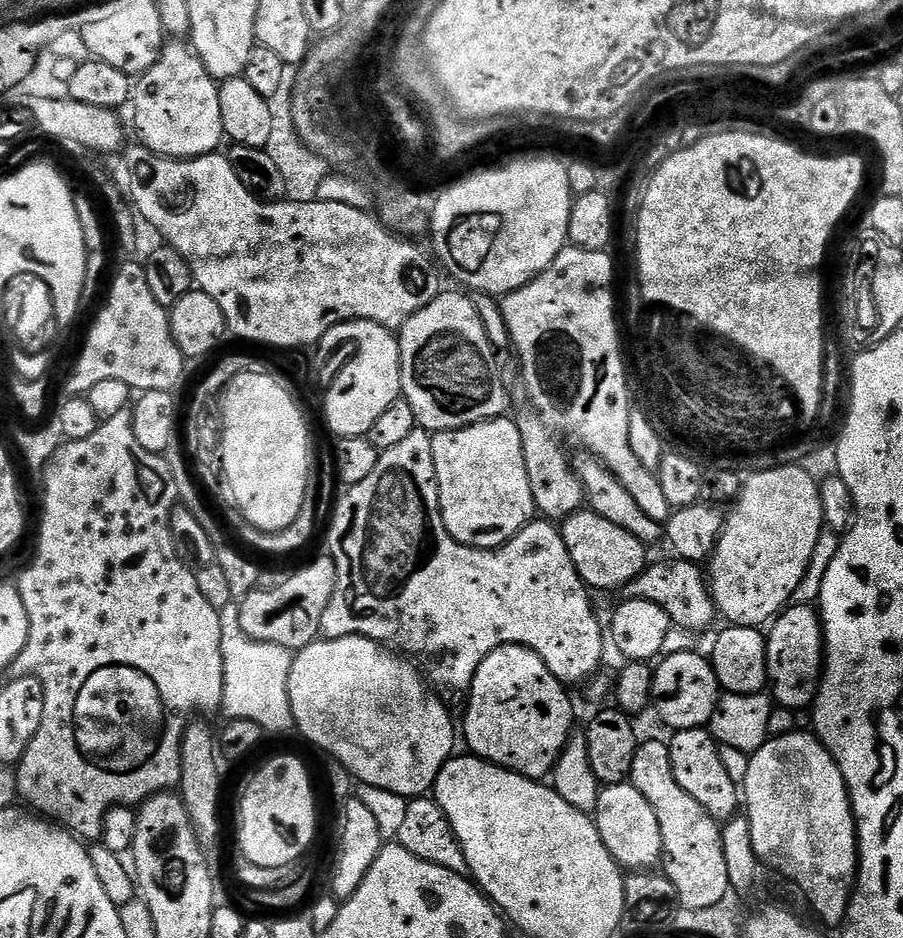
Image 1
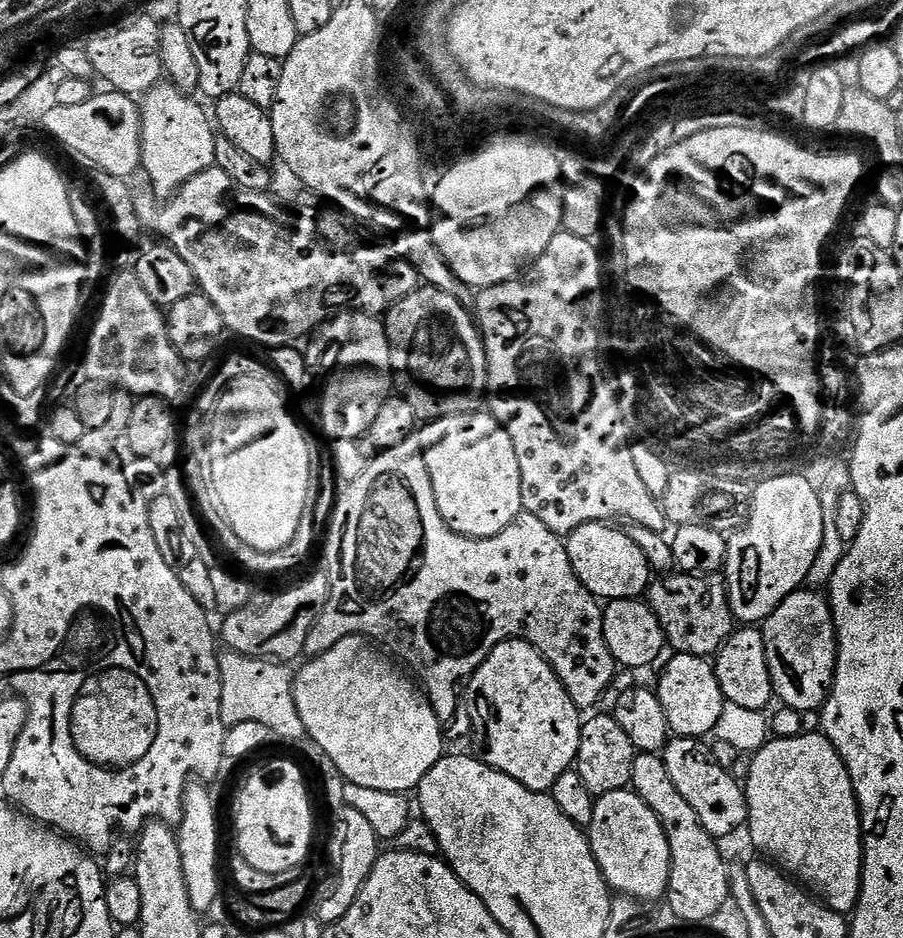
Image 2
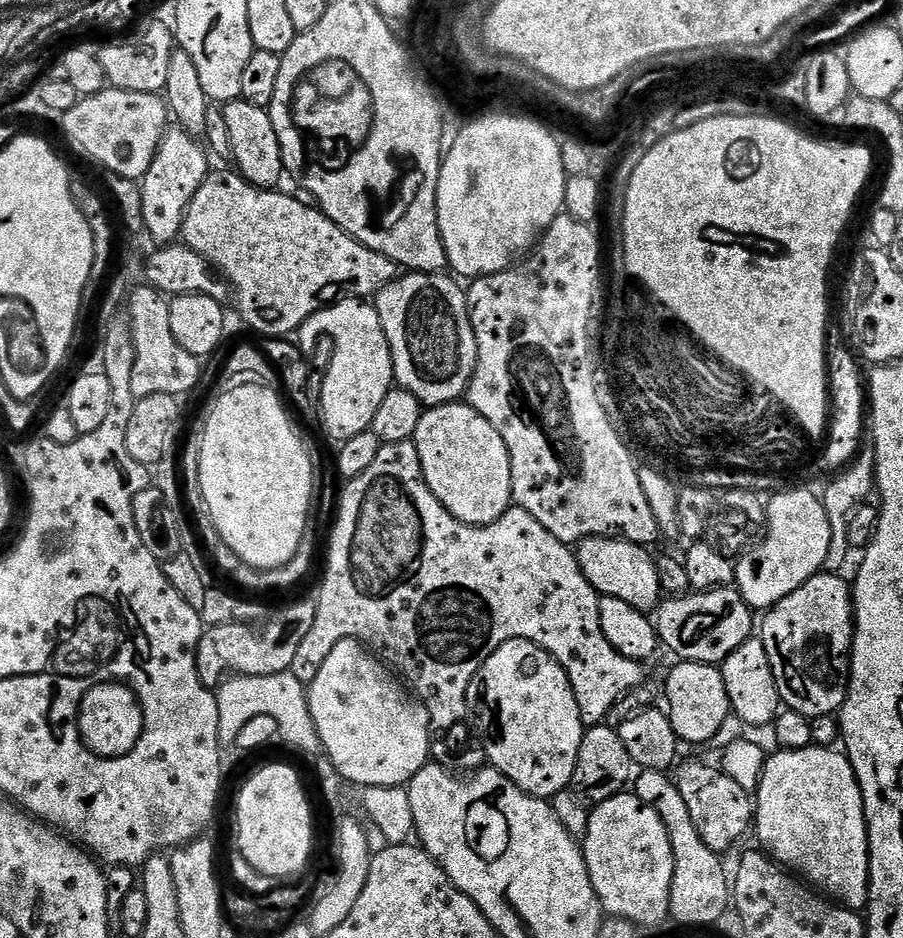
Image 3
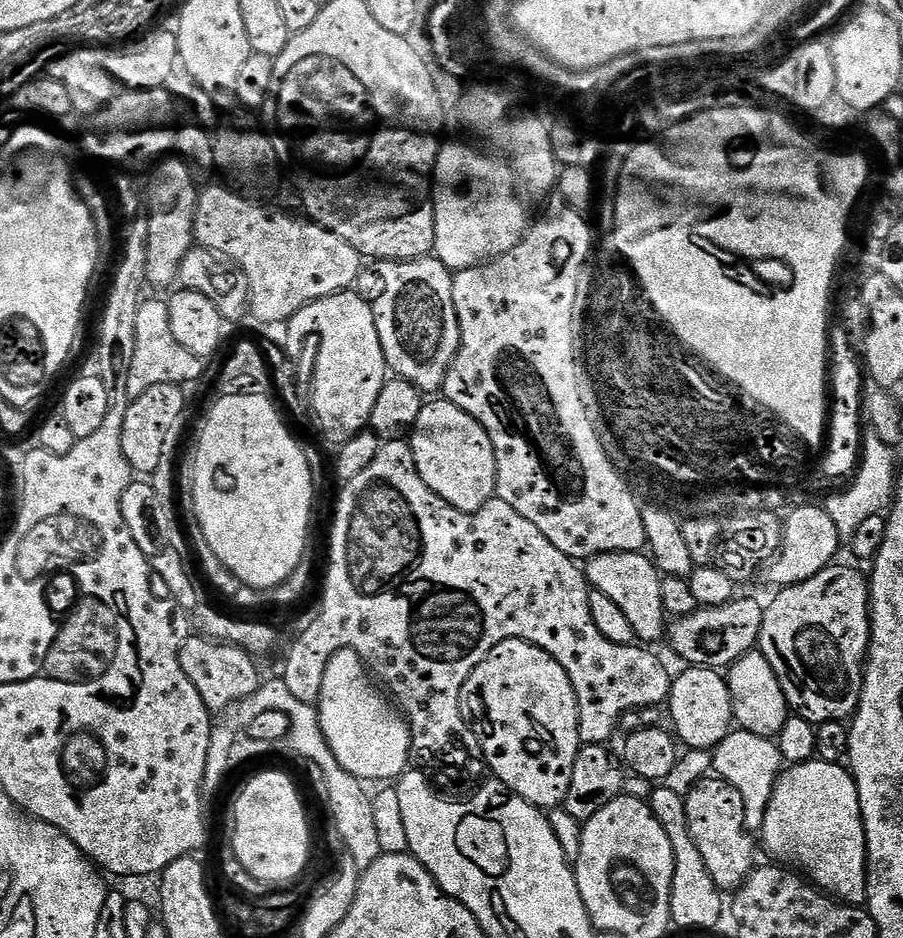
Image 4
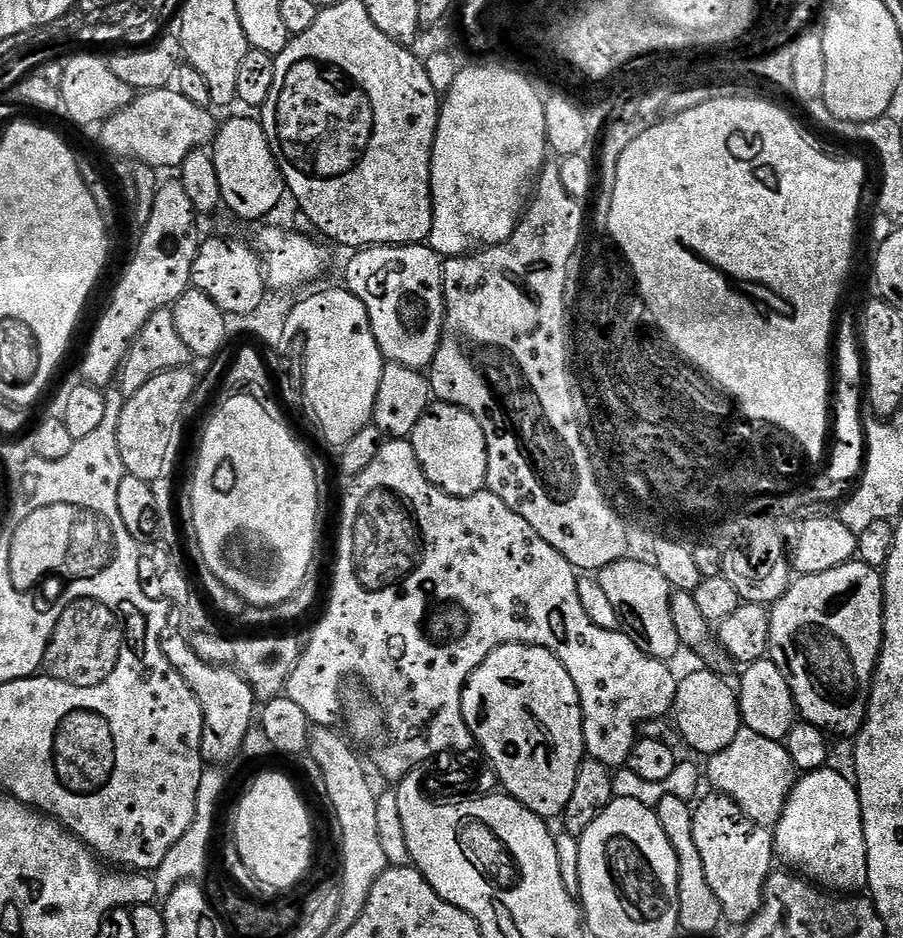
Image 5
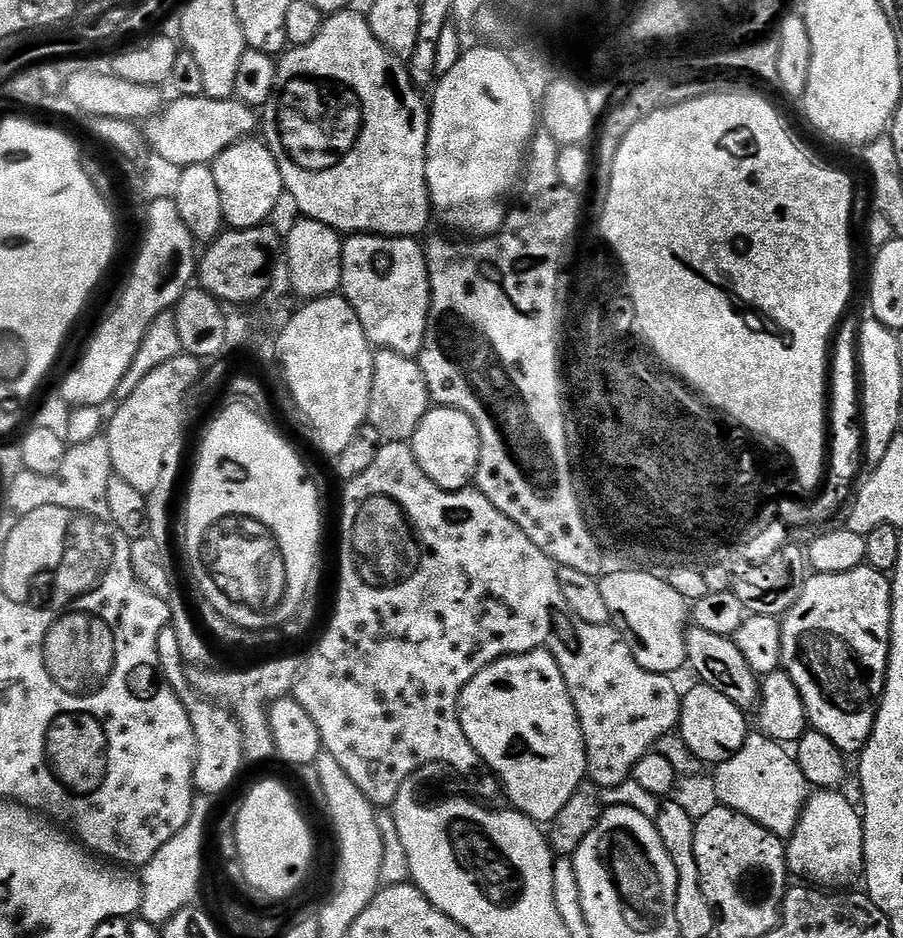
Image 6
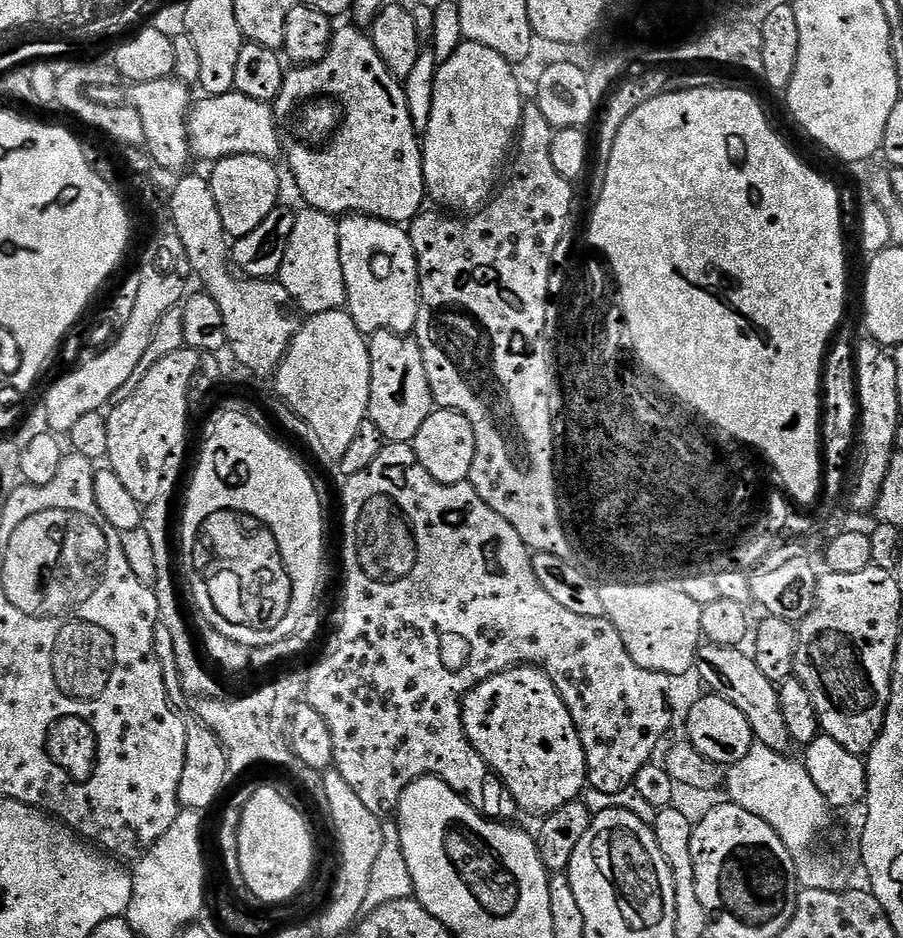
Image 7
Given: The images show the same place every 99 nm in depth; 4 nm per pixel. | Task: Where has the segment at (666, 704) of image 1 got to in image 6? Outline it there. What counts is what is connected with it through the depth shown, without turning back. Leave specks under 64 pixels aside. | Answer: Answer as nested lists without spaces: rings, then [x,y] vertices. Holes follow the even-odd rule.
[[[699,683],[691,688],[680,702],[679,736],[685,740],[685,746],[705,765],[715,766],[729,760],[734,753],[742,750],[750,734],[745,709],[739,708],[726,694],[710,686]]]

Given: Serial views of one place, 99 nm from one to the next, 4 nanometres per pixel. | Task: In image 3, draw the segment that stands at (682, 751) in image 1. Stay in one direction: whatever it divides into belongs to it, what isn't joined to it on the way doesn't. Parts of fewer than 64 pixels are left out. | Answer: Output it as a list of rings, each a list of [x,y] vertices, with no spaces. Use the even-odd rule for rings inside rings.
[[[684,764],[679,765],[680,773],[675,773],[674,779],[686,807],[690,809],[690,818],[694,818],[694,826],[717,854],[724,854],[724,851],[731,846],[732,840],[740,840],[744,831],[751,829],[754,824],[754,800],[734,778],[730,778],[719,766],[712,768],[708,764]]]

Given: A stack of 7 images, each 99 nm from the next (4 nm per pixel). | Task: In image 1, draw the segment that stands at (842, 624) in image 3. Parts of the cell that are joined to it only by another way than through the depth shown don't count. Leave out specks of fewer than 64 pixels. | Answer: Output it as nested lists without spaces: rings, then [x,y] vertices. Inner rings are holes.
[[[792,604],[785,607],[771,621],[766,639],[771,699],[782,708],[807,709],[815,701],[826,663],[824,626],[820,623],[819,611],[811,604]]]

